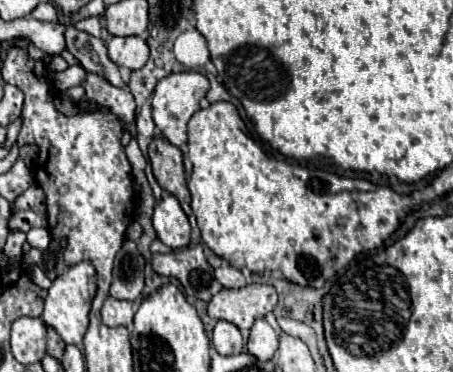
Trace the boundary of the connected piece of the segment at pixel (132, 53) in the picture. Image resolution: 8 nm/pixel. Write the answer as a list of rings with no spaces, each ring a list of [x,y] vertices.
[[[112,36],[106,48],[108,48],[110,60],[116,66],[126,66],[130,70],[142,68],[148,62],[148,54],[150,54],[146,40],[142,40],[140,36],[128,36],[128,38]]]

